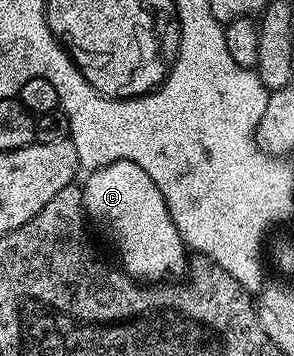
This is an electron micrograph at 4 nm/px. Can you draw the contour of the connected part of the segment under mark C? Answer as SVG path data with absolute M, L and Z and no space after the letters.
M114 161L100 169L90 170L86 177L87 182L82 182L81 185L86 216L92 222L95 220L97 224L107 228L107 233L111 236L111 241L115 244L120 259L123 260L121 268L124 273L128 273L139 283L159 283L170 278L167 277L170 273L179 273L183 268L184 272L188 268L189 250L183 244L181 235L169 215L169 207L157 187L157 183L153 183L153 179L149 179L149 175L145 175L145 171L141 171L141 167L137 167L137 163Z

